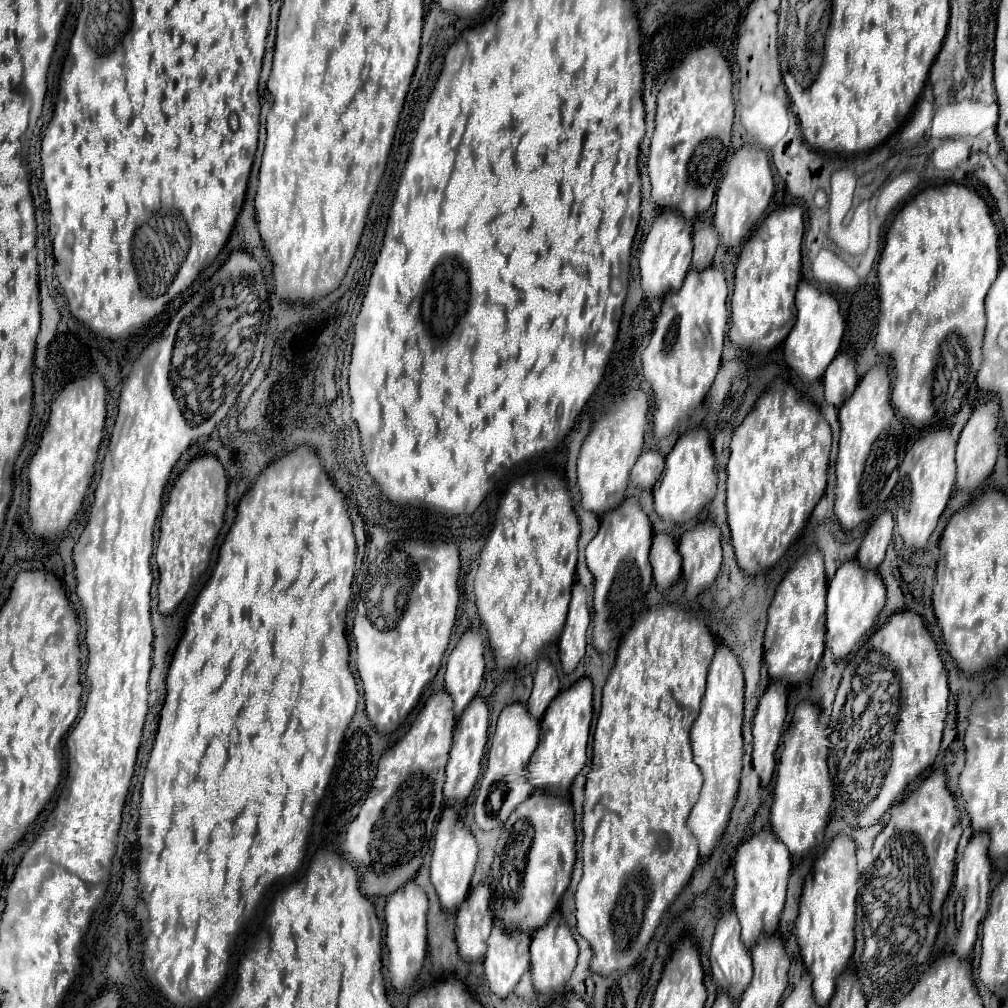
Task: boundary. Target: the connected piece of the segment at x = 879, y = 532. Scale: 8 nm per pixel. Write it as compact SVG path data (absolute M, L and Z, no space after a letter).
M884 512L874 520L858 550L856 560L862 568L876 570L882 564L886 556L886 548L892 542L892 530L894 530L894 518L890 512Z

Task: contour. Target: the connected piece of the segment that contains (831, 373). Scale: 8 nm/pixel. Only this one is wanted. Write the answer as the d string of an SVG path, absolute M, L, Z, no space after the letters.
M838 354L836 362L828 366L824 374L824 386L826 386L826 402L832 406L840 406L846 398L852 396L854 388L858 384L854 360L846 354Z

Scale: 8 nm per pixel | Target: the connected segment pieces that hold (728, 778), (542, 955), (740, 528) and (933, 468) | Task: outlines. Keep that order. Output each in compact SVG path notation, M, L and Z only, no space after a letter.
M720 644L716 648L714 660L708 670L706 694L702 698L700 714L692 726L692 750L694 762L704 774L704 786L692 814L688 818L688 828L698 838L700 862L708 860L724 836L724 830L730 822L730 812L738 796L742 758L744 758L744 738L742 738L742 716L744 712L744 674L734 652Z
M556 912L548 924L544 924L536 934L532 936L530 944L530 974L532 974L532 984L538 992L550 994L550 992L562 992L566 982L572 976L572 970L576 966L576 956L578 956L578 944L574 942L570 928L566 926L564 918Z
M780 378L770 390L766 390L754 410L736 428L730 442L728 462L728 526L732 534L732 546L740 570L754 576L772 568L800 536L808 516L820 502L828 480L828 454L830 454L830 424L820 416L820 410L810 400L804 400L792 386Z
M948 428L934 430L924 434L920 440L916 440L900 464L900 476L906 476L912 486L912 500L908 506L900 506L896 514L898 532L904 538L906 548L924 548L930 534L934 532L940 514L944 512L952 492L954 492L954 480L956 480L956 466L954 466L954 450L956 442L950 436Z

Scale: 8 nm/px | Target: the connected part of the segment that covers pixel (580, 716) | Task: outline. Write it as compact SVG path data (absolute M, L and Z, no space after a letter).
M590 678L578 680L574 686L560 692L552 700L552 706L548 706L548 710L542 718L540 744L534 750L534 754L526 766L528 780L532 782L534 788L540 788L550 796L566 796L570 792L570 786L572 786L576 774L584 768L584 762L586 762L592 716L594 716L594 710L592 710Z

